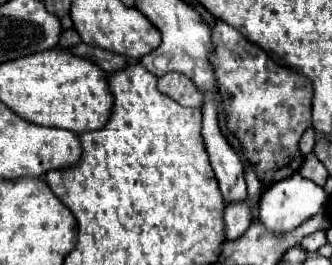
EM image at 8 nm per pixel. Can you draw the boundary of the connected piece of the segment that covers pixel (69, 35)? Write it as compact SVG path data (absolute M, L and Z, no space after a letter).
M66 30L62 36L60 36L60 46L62 48L72 48L72 46L78 46L82 40L78 36L76 30Z

